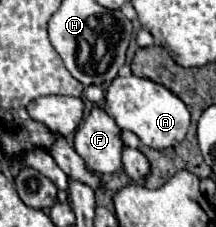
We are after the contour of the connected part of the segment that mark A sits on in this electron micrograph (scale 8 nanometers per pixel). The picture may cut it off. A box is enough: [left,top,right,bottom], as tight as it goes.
[106,76,190,150]

